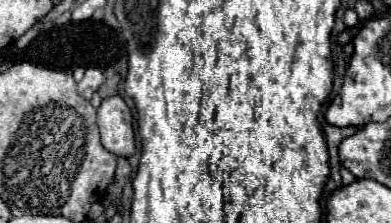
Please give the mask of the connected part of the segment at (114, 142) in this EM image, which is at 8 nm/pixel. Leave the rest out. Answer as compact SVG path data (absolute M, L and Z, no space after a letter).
M110 96L102 100L98 108L98 128L102 146L116 156L134 154L134 126L132 112L122 100L122 96Z

